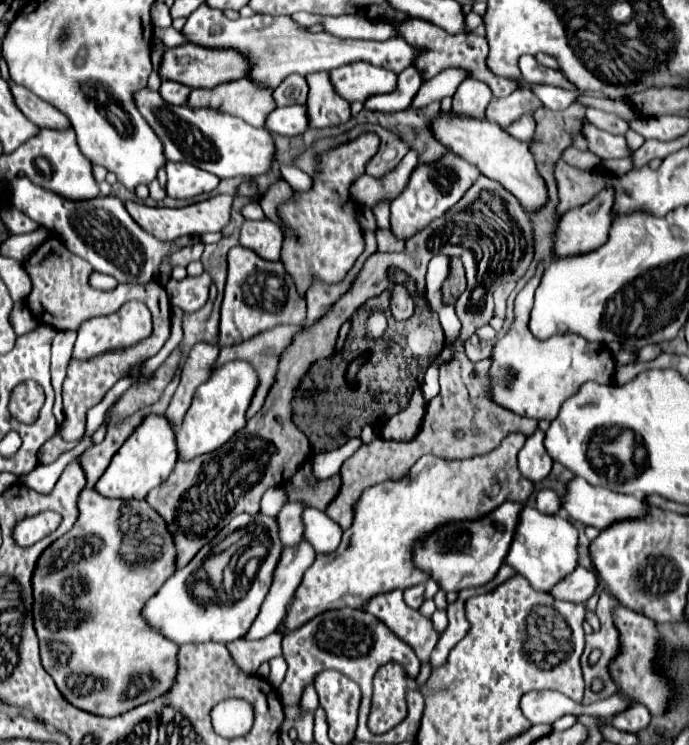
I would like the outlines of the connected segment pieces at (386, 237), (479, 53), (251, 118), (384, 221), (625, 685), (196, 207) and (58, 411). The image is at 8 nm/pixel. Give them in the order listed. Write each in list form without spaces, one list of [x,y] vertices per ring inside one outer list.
[[[376,229],[376,239],[378,239],[378,251],[394,251],[394,253],[404,251],[404,243],[394,239],[394,235],[388,229]]]
[[[408,19],[402,25],[398,25],[398,31],[406,41],[414,41],[414,45],[418,49],[418,55],[416,55],[412,65],[416,67],[416,71],[420,71],[424,81],[432,79],[434,75],[438,75],[444,69],[456,67],[456,69],[468,71],[468,77],[480,79],[482,83],[486,83],[490,87],[492,95],[498,97],[498,99],[504,97],[504,95],[510,95],[512,91],[516,91],[520,87],[520,83],[516,79],[504,79],[504,77],[492,75],[492,71],[488,71],[488,63],[486,63],[486,59],[488,59],[488,41],[486,41],[486,37],[478,37],[478,35],[472,35],[472,33],[448,35],[444,29],[440,29],[432,23],[426,23],[424,19]]]
[[[248,79],[222,83],[214,89],[192,89],[188,107],[212,107],[244,119],[252,127],[264,127],[266,115],[276,109],[272,91],[256,87]]]
[[[382,201],[382,203],[378,203],[371,208],[374,211],[374,215],[376,215],[376,223],[378,223],[378,227],[390,227],[390,223],[388,223],[388,215],[390,215],[390,211],[388,211],[388,201]]]
[[[616,605],[612,609],[612,617],[616,623],[616,629],[620,629],[620,655],[616,655],[616,659],[612,659],[612,663],[608,665],[608,671],[618,687],[618,691],[622,695],[628,695],[628,701],[636,701],[636,703],[644,703],[652,715],[662,715],[666,709],[666,703],[670,699],[670,687],[668,683],[658,677],[654,673],[654,659],[656,659],[656,639],[658,639],[658,631],[654,627],[654,623],[624,607],[624,605]]]
[[[219,194],[206,199],[206,201],[198,201],[188,207],[180,207],[180,209],[146,207],[146,205],[138,205],[138,203],[128,201],[126,209],[142,229],[146,229],[148,233],[152,233],[154,237],[158,237],[162,241],[172,241],[180,235],[200,235],[200,233],[208,233],[208,231],[222,231],[230,221],[233,199],[232,195]]]
[[[58,331],[52,343],[52,387],[56,393],[54,415],[56,415],[58,425],[64,420],[62,383],[66,379],[66,367],[70,363],[74,341],[76,341],[76,331]]]

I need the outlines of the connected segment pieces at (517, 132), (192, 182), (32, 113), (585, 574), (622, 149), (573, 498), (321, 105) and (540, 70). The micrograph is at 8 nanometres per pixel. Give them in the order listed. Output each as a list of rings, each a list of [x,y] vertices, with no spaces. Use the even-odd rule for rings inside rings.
[[[532,113],[522,115],[516,123],[504,127],[504,131],[508,131],[508,135],[512,135],[520,141],[530,141],[532,135],[534,135],[534,117],[532,117]]]
[[[168,161],[166,173],[168,173],[166,191],[168,191],[168,197],[174,197],[174,199],[188,199],[200,193],[210,193],[220,183],[216,175],[208,175],[208,171],[200,171],[190,163]]]
[[[10,83],[12,95],[16,97],[16,103],[20,107],[20,111],[32,119],[32,123],[36,123],[42,129],[70,129],[72,125],[68,123],[68,117],[62,115],[62,111],[56,111],[56,107],[52,107],[50,103],[40,101],[36,95],[32,95],[28,89],[20,87],[18,83]]]
[[[576,567],[576,571],[572,571],[572,575],[566,575],[560,583],[556,583],[556,587],[552,587],[552,593],[556,599],[564,599],[564,601],[572,601],[572,603],[586,603],[592,593],[596,591],[598,583],[592,571],[588,571],[586,567]]]
[[[586,123],[582,127],[582,133],[588,139],[588,147],[592,153],[596,153],[600,159],[612,159],[612,157],[630,157],[632,151],[626,143],[624,135],[612,135],[608,131],[602,131],[594,127],[592,123]]]
[[[574,477],[566,485],[566,495],[562,497],[562,509],[568,513],[568,517],[582,521],[584,525],[590,525],[596,529],[604,529],[620,519],[644,515],[644,503],[638,497],[616,493],[616,491],[606,489],[606,487],[594,487],[586,479],[580,479],[580,477]]]
[[[312,73],[306,77],[310,93],[308,93],[308,127],[324,129],[344,125],[350,119],[350,103],[344,101],[334,87],[330,85],[328,73]]]
[[[522,55],[518,59],[518,67],[526,85],[552,85],[566,91],[578,91],[574,83],[570,83],[560,71],[552,71],[550,67],[540,65],[532,55]]]

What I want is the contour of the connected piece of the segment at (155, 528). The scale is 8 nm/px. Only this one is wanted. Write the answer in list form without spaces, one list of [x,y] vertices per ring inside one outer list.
[[[84,487],[78,499],[78,507],[80,515],[74,527],[62,537],[66,545],[74,543],[74,551],[66,553],[66,557],[80,557],[78,563],[36,565],[32,577],[34,629],[40,641],[42,665],[54,679],[64,699],[92,715],[116,717],[166,693],[176,675],[178,645],[150,629],[140,615],[144,603],[158,591],[168,575],[174,573],[176,549],[164,525],[164,519],[160,519],[160,515],[146,501],[106,499],[100,497],[94,487]]]

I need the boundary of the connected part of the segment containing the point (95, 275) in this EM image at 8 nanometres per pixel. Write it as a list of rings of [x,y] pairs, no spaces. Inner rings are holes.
[[[92,271],[90,283],[92,283],[92,287],[96,287],[96,289],[100,289],[100,291],[108,291],[108,289],[112,289],[112,287],[118,285],[116,279],[112,279],[110,275],[104,275],[104,273],[100,273],[100,271]]]

